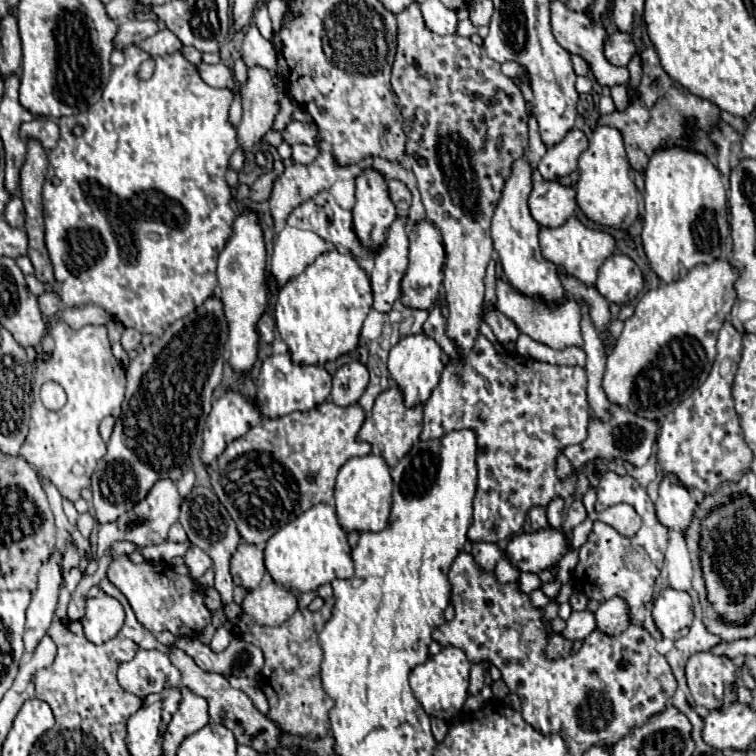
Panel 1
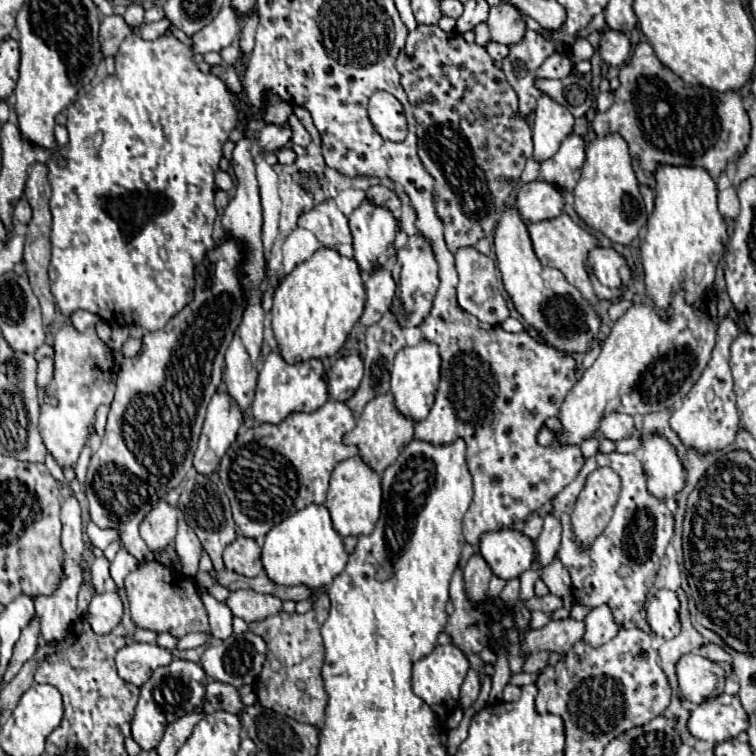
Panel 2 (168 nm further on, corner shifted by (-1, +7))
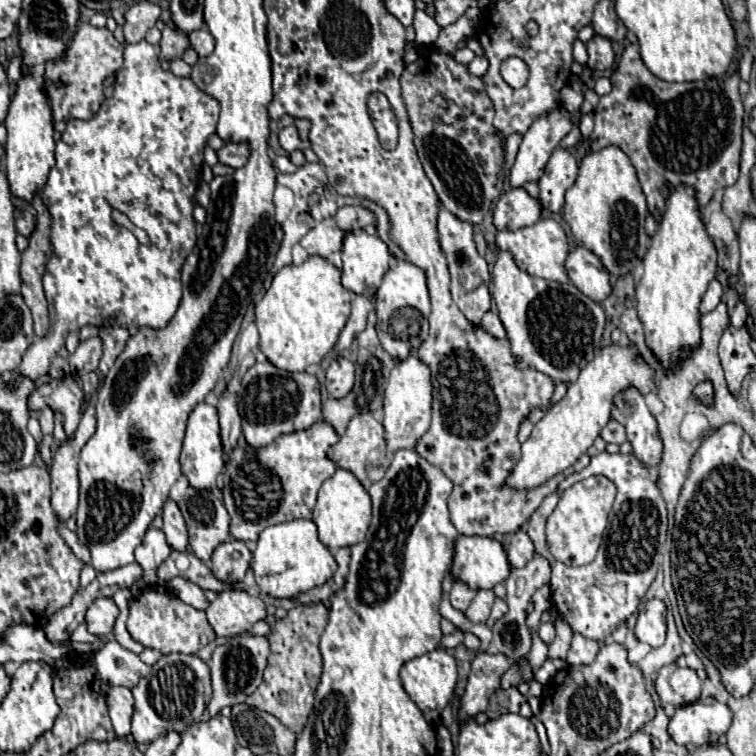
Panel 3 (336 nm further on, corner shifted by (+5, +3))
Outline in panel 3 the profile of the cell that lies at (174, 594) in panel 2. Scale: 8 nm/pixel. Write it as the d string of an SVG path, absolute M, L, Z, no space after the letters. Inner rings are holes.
M144 591L134 601L130 601L130 615L126 621L128 633L134 641L144 647L152 647L160 653L198 653L206 643L214 641L216 635L208 625L204 611L194 609L192 605L180 601L178 597L170 597L168 593Z

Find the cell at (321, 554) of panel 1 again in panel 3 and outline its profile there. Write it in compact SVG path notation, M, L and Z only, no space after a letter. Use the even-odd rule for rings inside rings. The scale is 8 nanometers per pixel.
M294 519L266 527L260 533L258 547L252 553L250 569L254 573L256 585L266 595L274 599L296 599L300 593L324 585L336 571L336 561L332 553L320 543L316 525L306 519Z

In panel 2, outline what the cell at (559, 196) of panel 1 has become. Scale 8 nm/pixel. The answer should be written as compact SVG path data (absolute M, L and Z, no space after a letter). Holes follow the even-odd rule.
M538 179L520 187L516 197L518 213L528 221L544 221L554 219L564 209L564 193L556 185Z

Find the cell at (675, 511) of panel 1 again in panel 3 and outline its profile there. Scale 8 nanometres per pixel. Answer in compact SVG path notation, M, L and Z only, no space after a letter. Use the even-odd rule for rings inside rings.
M628 387L614 397L612 417L624 425L628 441L634 447L634 455L646 465L658 465L662 457L662 439L658 423L648 411L642 393L636 387Z

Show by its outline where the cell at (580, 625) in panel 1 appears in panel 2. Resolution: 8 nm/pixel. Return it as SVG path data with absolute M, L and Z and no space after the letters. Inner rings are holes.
M572 617L560 619L560 621L550 621L542 629L532 629L528 631L524 639L524 653L530 655L534 651L556 651L556 653L566 653L572 649L572 645L584 637L586 623L576 621Z

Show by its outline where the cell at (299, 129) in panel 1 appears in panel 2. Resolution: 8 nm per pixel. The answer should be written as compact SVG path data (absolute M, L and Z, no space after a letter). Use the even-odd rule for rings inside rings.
M288 123L284 125L264 125L260 135L258 135L258 145L262 147L262 151L270 153L276 149L282 149L290 143L292 139L292 127Z

